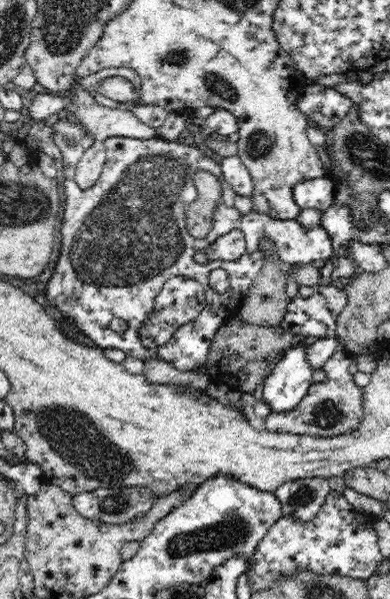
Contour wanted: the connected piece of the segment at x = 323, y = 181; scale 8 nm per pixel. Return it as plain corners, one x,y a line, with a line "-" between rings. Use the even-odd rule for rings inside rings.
330,177
302,180
294,185
292,196
296,206
302,209
320,209
324,213
331,207
336,193
335,183

